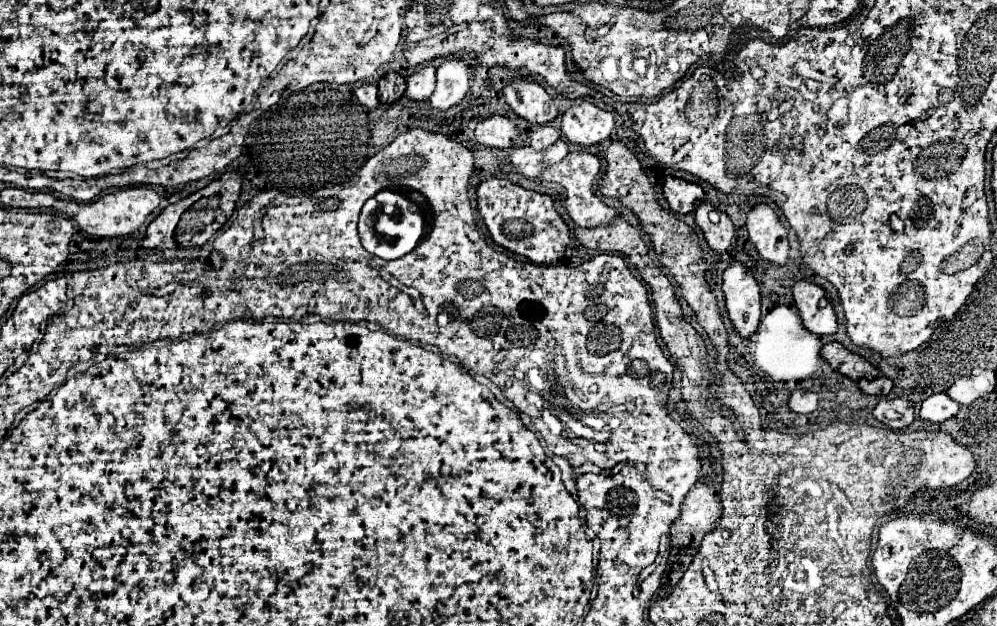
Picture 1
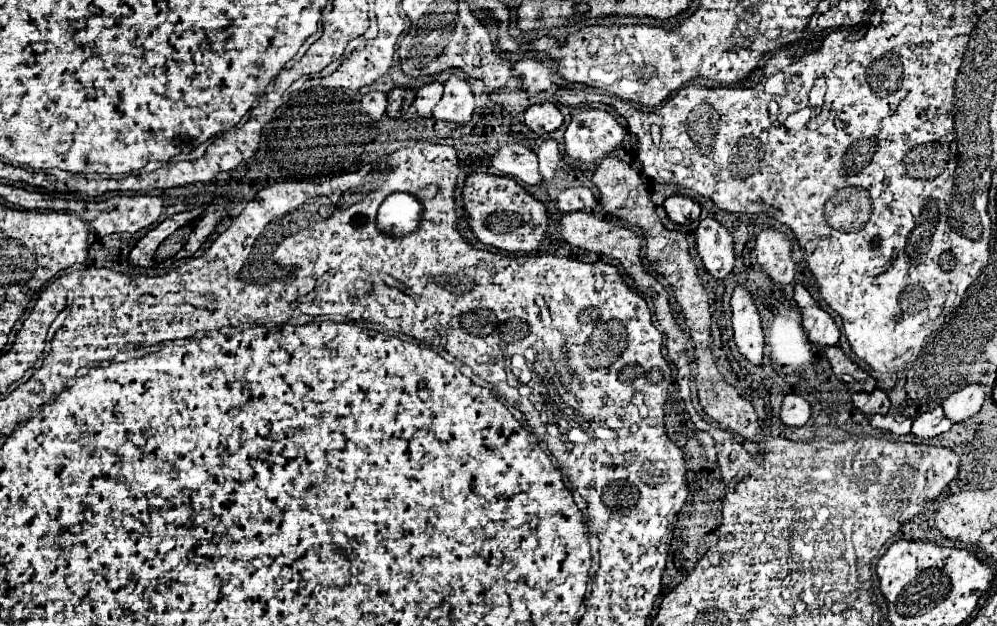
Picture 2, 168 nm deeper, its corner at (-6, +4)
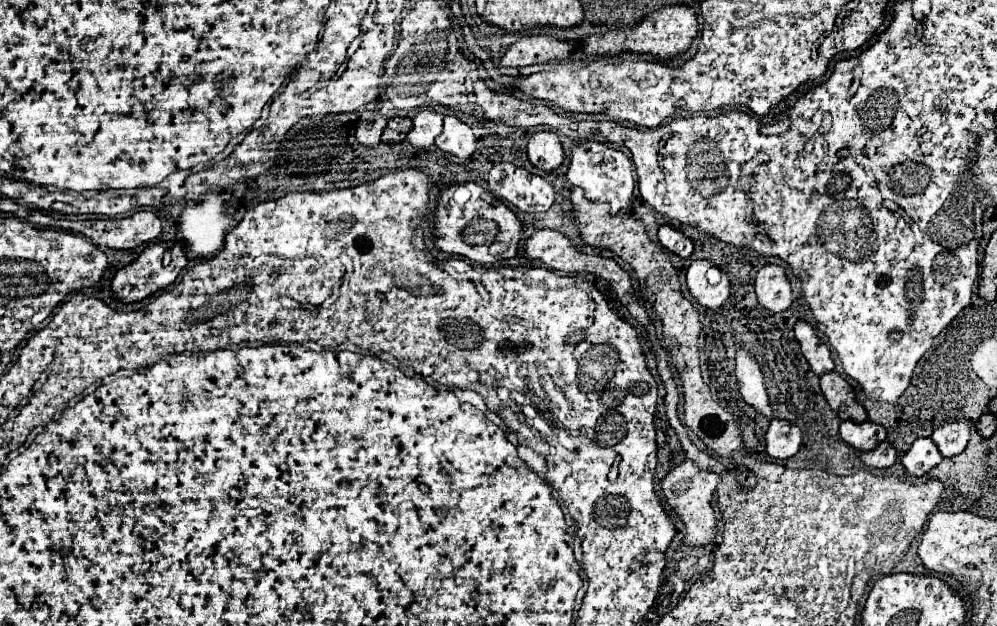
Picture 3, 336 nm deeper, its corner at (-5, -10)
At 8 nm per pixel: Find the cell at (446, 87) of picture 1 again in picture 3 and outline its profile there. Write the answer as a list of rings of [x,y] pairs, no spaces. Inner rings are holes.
[[[455,115],[445,117],[443,133],[435,139],[435,145],[441,151],[457,155],[459,159],[469,159],[475,151],[475,135],[467,123]]]

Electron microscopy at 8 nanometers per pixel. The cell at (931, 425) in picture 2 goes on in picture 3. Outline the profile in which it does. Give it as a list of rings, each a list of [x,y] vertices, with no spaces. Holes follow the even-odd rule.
[[[919,437],[911,445],[911,449],[903,455],[901,463],[909,475],[919,477],[919,475],[927,473],[931,467],[935,467],[937,463],[941,463],[941,459],[943,459],[943,455],[939,453],[933,439],[931,437]]]

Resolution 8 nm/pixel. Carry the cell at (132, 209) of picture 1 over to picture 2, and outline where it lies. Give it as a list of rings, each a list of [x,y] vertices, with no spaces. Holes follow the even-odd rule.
[[[118,195],[108,201],[86,203],[82,219],[100,235],[136,233],[152,227],[162,213],[162,199],[154,195]]]

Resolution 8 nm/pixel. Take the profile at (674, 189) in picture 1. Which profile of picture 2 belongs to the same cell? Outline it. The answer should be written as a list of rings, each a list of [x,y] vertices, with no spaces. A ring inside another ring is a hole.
[[[672,195],[664,201],[664,209],[670,221],[678,225],[690,225],[700,217],[700,205],[688,197]]]

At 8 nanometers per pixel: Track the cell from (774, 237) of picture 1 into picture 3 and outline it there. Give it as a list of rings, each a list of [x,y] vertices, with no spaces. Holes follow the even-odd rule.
[[[767,263],[757,271],[755,277],[755,293],[759,303],[769,311],[785,311],[793,303],[791,285],[787,279],[787,273],[781,265]]]

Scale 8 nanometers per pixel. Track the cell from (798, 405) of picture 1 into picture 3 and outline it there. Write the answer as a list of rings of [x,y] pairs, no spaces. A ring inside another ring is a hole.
[[[773,419],[767,431],[767,453],[775,459],[793,457],[799,451],[803,433],[801,429],[785,419]]]

